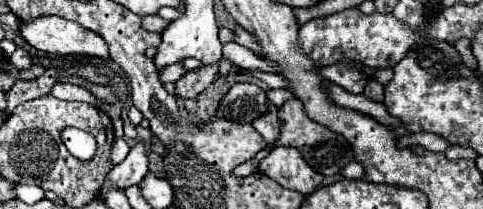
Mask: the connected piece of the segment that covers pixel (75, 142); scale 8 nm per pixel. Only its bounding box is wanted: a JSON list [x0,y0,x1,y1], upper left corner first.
[62,127,97,162]

